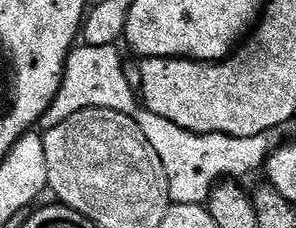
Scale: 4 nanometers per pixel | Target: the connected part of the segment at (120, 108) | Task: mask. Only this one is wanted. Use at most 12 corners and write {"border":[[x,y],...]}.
{"border":[[79,45],[39,119],[94,107],[133,117],[165,165],[172,204],[206,204],[251,175],[270,134],[198,135],[141,105],[119,49]]}

